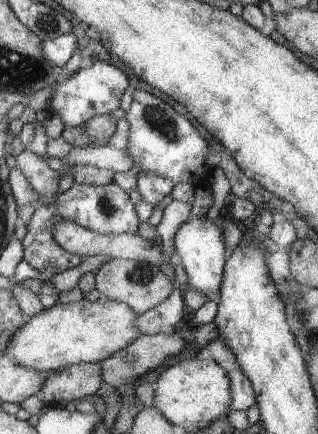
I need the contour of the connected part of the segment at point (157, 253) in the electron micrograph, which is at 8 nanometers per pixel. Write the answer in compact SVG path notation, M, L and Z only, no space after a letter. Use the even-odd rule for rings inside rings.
M69 220L57 221L54 231L56 240L68 251L75 255L86 258L87 256L103 254L111 256L112 259L136 259L148 261L149 263L162 266L166 264L165 252L162 244L154 245L139 235L124 233L121 235L101 235L97 232L88 230L83 226L77 225Z

